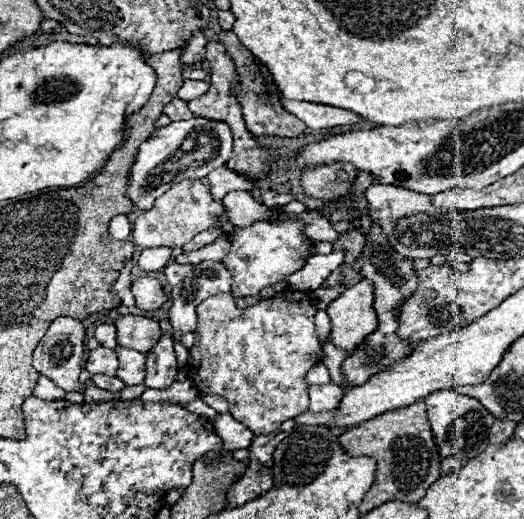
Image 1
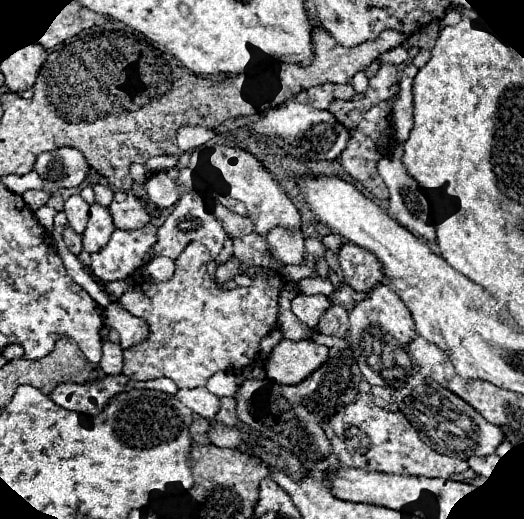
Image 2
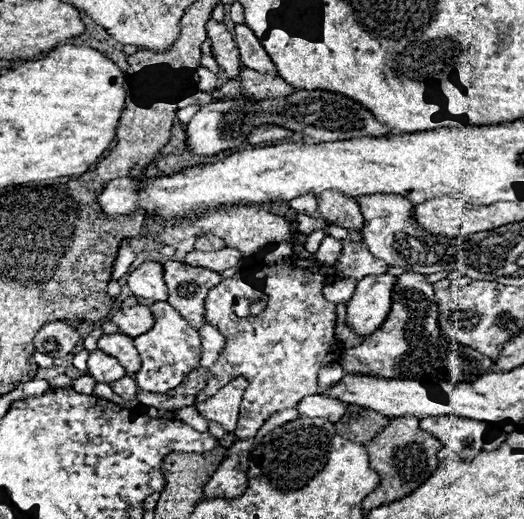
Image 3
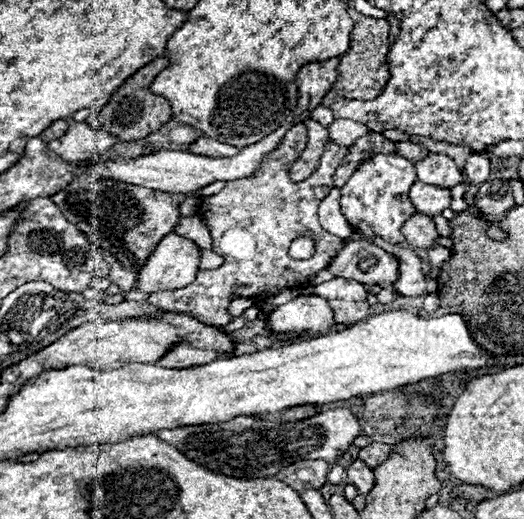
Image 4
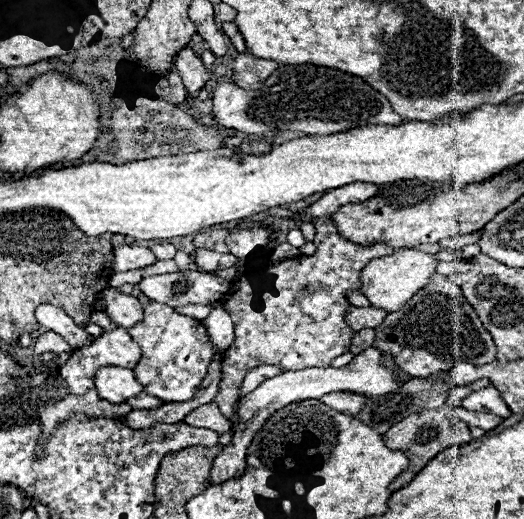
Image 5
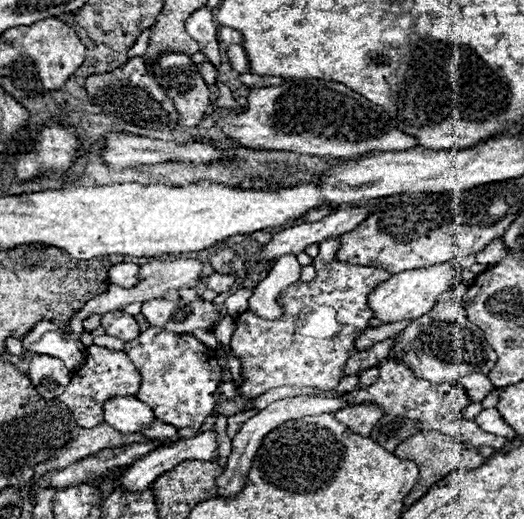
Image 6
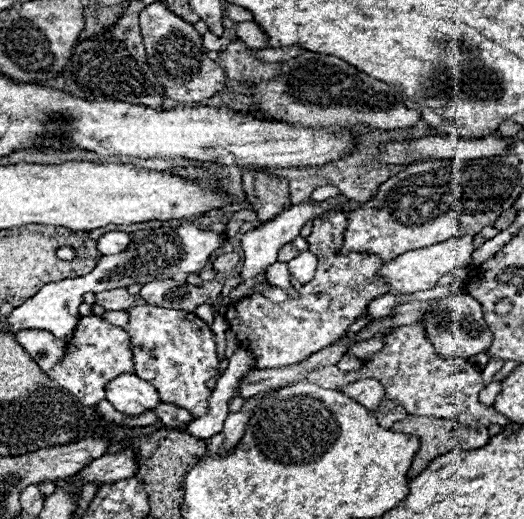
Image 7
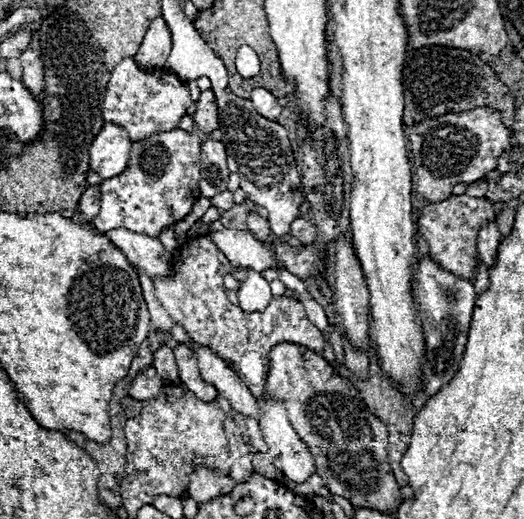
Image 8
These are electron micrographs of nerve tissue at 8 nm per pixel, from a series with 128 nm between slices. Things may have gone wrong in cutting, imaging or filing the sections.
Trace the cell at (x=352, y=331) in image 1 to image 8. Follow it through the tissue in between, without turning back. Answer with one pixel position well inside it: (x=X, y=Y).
(x=296, y=462)

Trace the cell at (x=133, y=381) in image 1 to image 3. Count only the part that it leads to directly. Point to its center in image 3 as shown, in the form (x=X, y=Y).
(x=119, y=345)

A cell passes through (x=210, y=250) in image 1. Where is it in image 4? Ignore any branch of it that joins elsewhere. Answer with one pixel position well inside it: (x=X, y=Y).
(x=342, y=287)

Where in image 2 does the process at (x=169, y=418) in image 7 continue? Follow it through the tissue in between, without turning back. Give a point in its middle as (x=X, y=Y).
(x=73, y=245)

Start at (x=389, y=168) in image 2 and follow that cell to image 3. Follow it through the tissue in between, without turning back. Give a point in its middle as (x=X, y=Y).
(x=326, y=117)

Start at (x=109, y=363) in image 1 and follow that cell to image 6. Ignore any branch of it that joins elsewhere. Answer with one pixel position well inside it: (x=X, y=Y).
(x=128, y=415)

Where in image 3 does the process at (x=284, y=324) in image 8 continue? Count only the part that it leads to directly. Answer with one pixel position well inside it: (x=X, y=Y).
(x=281, y=351)

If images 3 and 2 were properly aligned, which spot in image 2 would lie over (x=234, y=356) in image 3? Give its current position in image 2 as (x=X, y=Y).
(x=175, y=304)

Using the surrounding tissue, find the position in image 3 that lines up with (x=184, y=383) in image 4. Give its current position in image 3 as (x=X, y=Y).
(x=375, y=178)

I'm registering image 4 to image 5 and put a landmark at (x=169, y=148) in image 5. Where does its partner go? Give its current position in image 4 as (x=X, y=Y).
(x=382, y=401)

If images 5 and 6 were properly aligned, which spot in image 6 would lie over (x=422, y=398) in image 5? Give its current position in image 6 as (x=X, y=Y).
(x=425, y=418)

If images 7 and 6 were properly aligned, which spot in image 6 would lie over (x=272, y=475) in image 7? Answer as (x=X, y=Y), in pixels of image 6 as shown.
(x=276, y=497)

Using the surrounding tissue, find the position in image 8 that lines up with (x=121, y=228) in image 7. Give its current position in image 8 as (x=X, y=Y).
(x=278, y=116)

